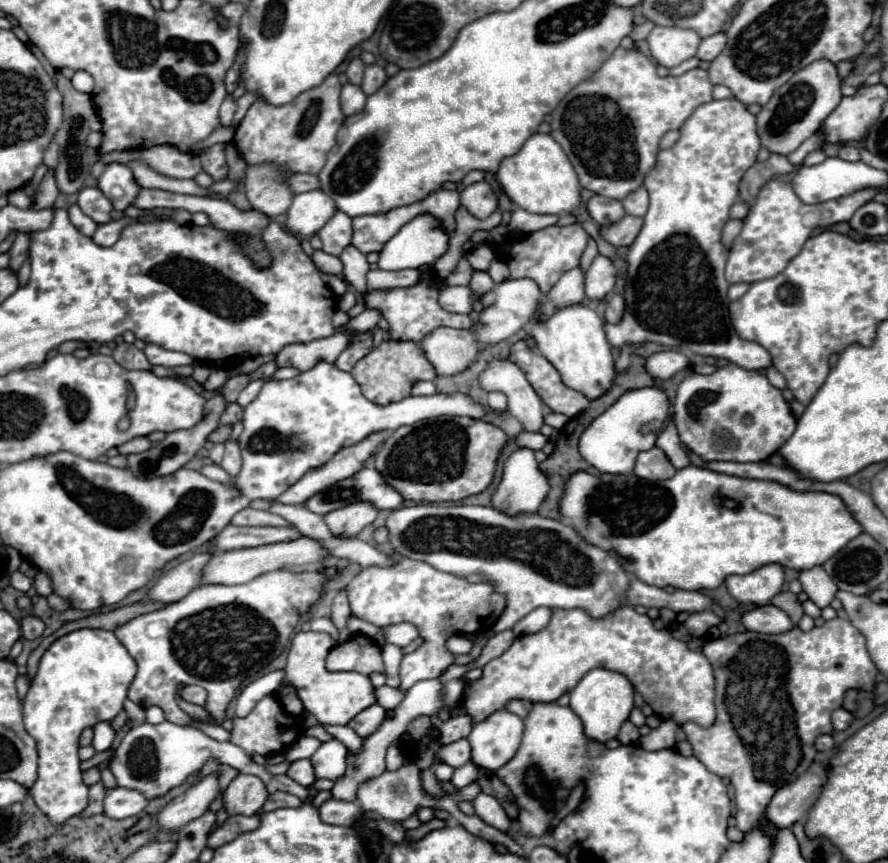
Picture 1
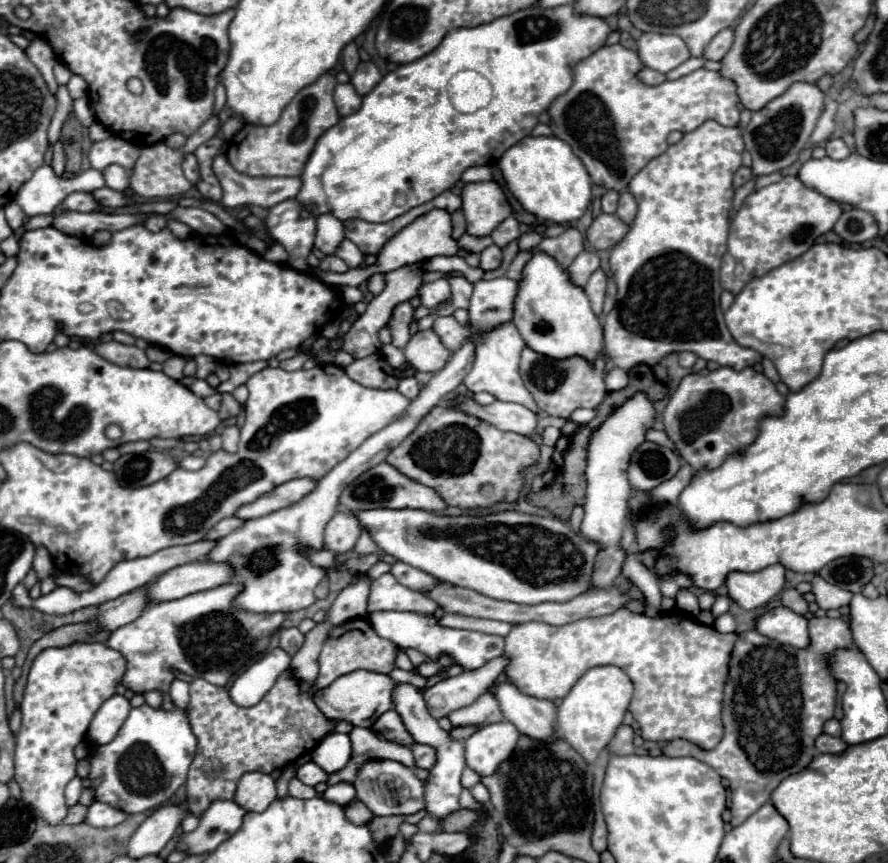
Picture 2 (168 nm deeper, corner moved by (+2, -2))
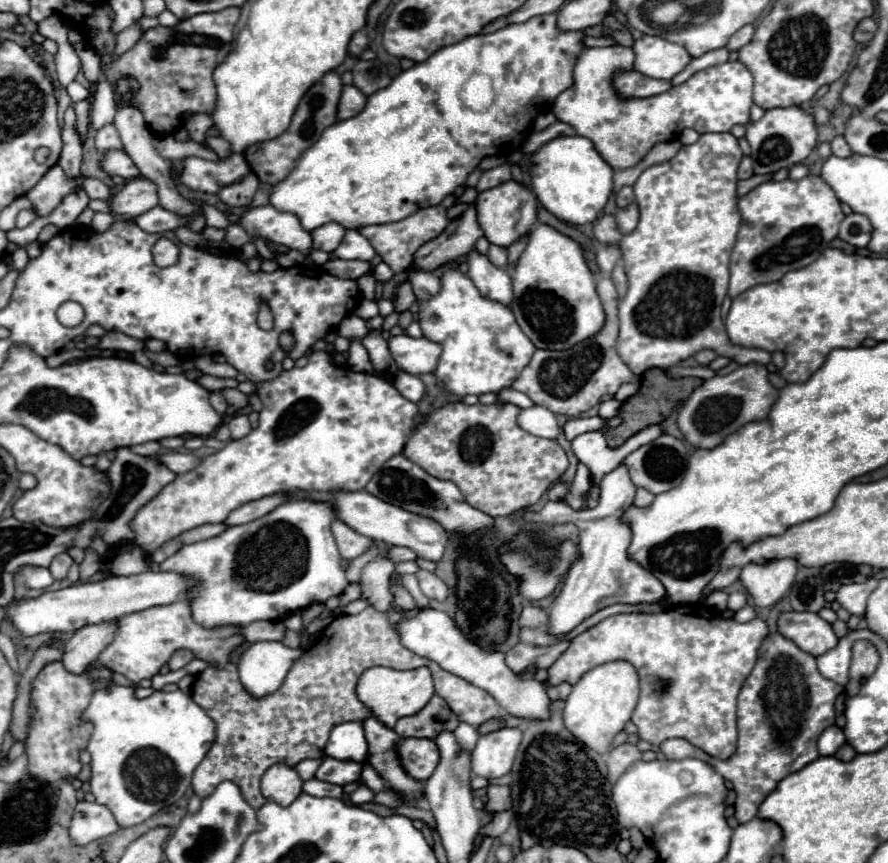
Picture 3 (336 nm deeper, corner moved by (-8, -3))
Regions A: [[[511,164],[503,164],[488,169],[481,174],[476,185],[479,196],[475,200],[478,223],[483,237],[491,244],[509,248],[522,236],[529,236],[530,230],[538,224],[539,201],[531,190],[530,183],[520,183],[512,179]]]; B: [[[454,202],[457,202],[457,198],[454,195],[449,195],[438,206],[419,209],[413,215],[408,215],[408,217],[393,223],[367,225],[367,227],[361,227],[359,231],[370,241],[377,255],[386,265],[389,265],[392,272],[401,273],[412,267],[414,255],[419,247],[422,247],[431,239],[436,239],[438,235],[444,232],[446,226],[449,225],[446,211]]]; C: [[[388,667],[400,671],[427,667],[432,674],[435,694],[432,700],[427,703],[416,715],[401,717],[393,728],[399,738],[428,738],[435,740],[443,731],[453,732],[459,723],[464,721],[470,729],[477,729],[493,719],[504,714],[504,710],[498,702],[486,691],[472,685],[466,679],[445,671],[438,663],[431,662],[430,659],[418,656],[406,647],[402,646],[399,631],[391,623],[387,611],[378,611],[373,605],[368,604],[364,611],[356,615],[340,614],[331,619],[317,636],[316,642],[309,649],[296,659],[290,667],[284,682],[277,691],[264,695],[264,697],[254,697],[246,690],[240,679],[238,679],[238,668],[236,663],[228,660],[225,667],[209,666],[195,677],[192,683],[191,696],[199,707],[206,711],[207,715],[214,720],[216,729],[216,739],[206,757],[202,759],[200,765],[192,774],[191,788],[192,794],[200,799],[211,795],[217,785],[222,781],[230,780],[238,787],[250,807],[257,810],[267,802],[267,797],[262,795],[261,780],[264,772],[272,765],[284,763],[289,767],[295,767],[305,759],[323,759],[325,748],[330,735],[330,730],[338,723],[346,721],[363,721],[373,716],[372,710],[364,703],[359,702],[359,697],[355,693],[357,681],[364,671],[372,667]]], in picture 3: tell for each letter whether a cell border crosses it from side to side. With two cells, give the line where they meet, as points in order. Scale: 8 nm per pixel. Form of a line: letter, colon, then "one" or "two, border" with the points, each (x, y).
A: two, border (512, 179), (483, 190), (479, 194)
B: one
C: two, border (435, 694), (445, 701), (460, 721)

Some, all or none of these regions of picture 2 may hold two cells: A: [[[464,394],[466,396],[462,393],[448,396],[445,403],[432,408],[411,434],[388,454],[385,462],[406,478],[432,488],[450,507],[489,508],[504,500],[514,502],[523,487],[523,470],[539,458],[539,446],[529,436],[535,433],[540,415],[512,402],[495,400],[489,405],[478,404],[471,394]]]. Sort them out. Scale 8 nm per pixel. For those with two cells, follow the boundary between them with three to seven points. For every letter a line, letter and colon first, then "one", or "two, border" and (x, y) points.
A: two, border (444, 403), (474, 415), (499, 429), (513, 431), (528, 437)

